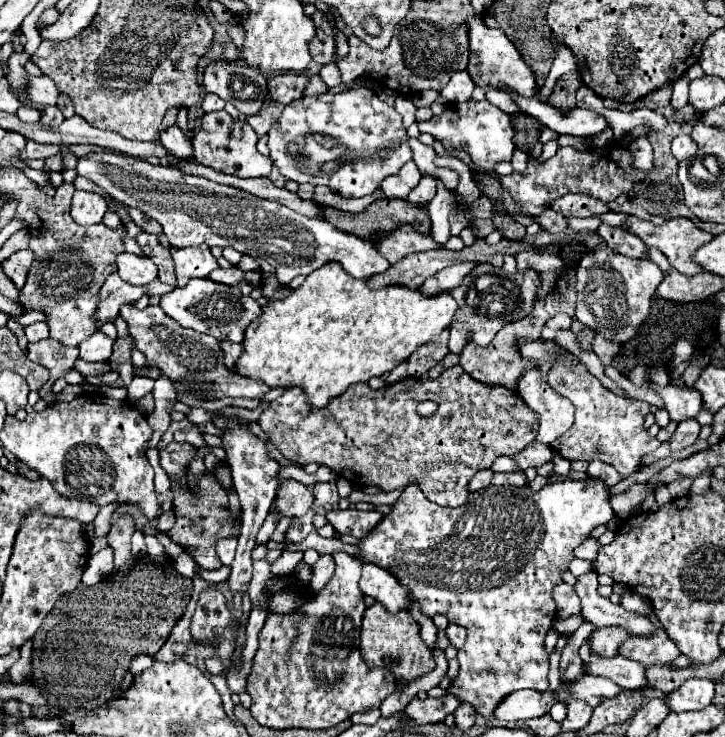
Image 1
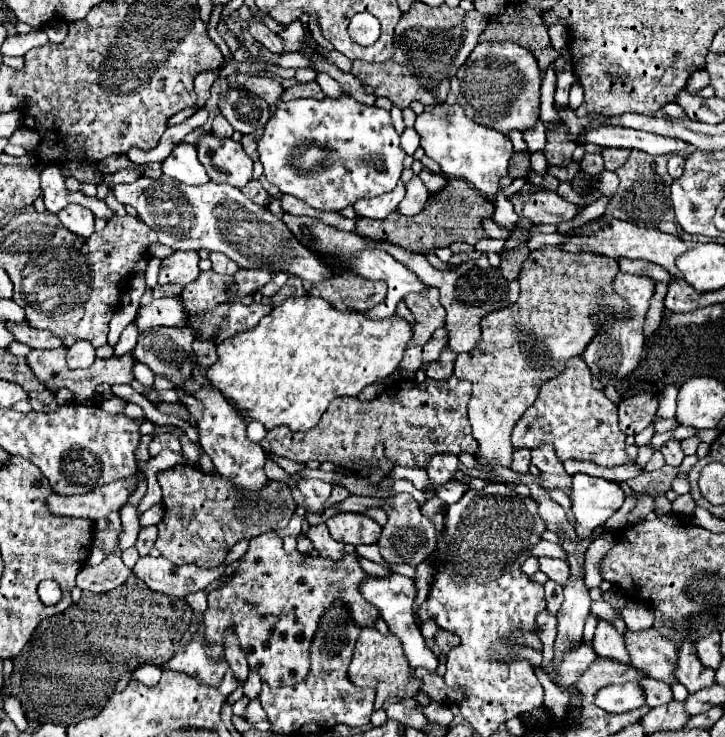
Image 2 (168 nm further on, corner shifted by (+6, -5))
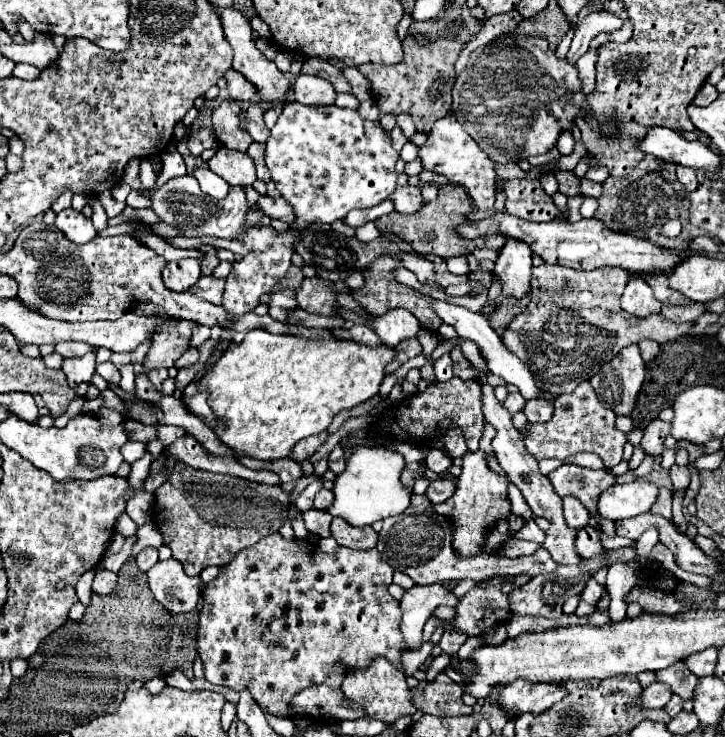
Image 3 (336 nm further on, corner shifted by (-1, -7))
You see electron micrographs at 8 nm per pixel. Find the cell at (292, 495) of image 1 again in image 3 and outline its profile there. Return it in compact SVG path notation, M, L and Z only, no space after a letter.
M179 463L175 465L171 479L167 479L167 483L163 483L163 487L159 487L159 491L155 493L153 521L157 529L163 533L165 545L173 551L173 559L183 563L187 575L199 575L209 565L223 567L231 563L237 551L251 547L265 535L277 533L283 527L283 523L289 521L289 511L291 511L291 495L283 491L279 485L245 481L231 475L191 469L185 463Z

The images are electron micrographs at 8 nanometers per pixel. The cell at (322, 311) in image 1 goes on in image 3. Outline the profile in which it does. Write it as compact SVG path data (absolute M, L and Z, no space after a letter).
M251 329L245 339L241 343L233 343L225 353L223 357L215 363L215 367L211 371L207 371L203 377L201 377L201 387L203 389L209 389L209 403L211 403L211 409L221 415L221 419L227 423L225 429L219 429L217 435L219 439L233 447L239 455L247 455L247 457L253 457L253 459L265 459L265 461L273 461L273 459L281 459L281 457L287 457L293 449L293 445L299 441L299 439L305 439L309 435L315 435L315 433L321 433L329 427L331 419L343 411L343 409L351 409L363 401L367 401L369 397L373 397L381 383L383 383L383 377L385 377L385 367L387 363L391 363L395 359L397 351L395 347L389 347L389 345L377 345L377 347L369 347L369 345L363 345L363 343L357 343L357 341L349 341L349 339L313 339L313 337L301 337L301 335L291 335L291 333L271 333L267 329Z

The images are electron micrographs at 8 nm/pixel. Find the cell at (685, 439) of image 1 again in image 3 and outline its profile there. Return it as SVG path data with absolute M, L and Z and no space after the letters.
M677 463L669 469L669 473L671 473L671 481L673 481L673 485L675 485L675 491L679 491L679 489L687 489L687 485L689 485L689 471L687 469L681 469Z

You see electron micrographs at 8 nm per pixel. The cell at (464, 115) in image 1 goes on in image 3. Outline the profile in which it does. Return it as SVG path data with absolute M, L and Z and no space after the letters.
M449 111L445 117L437 119L433 123L433 129L419 149L419 159L423 161L425 169L431 169L435 173L445 175L451 183L461 185L467 189L467 195L473 199L473 205L479 211L491 209L495 203L495 193L499 189L499 177L497 177L497 161L493 161L479 145L477 141L461 127L461 123L455 119L455 113Z

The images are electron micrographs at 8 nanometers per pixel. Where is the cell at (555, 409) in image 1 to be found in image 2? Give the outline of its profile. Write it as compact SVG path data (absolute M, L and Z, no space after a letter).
M542 445L538 449L532 449L532 465L540 469L544 489L560 489L570 497L572 477L564 473L564 467L560 459L554 455L552 445Z

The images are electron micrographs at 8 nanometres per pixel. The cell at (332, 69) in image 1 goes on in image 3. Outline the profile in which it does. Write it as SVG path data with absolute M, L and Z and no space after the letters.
M337 93L337 97L335 97L335 105L337 107L351 107L351 109L357 109L357 105L359 105L359 101L357 101L357 97L353 95L353 93Z

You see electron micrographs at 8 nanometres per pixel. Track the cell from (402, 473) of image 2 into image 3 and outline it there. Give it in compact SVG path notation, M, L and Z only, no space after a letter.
M441 477L429 481L427 497L429 497L431 503L443 503L443 501L447 501L453 493L455 493L455 483L453 483L453 481L447 481L447 479L441 479Z

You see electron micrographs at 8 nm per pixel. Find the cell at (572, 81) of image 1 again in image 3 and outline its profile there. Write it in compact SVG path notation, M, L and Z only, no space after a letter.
M557 169L557 171L555 171L555 177L557 177L557 181L559 181L559 191L561 191L561 193L565 193L567 197L579 193L579 183L581 183L581 179L579 179L573 171L561 171L561 169Z

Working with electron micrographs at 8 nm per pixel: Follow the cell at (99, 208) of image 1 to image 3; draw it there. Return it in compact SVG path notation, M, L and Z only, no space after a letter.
M73 207L57 213L55 227L59 227L73 243L87 243L97 235L91 219L85 217L81 211L75 211Z

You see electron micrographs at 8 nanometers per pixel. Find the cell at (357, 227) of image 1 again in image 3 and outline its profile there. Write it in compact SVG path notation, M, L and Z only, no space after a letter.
M447 183L447 185L441 185L441 193L435 201L431 203L425 203L421 207L421 211L417 211L415 215L399 215L397 211L393 211L391 215L387 217L379 217L375 223L377 223L377 229L381 233L393 233L397 235L401 241L409 243L413 247L413 251L421 253L421 255L427 255L427 253L433 253L433 255L439 255L439 257L455 257L455 255L467 255L479 247L491 247L491 249L501 249L503 247L503 241L505 237L503 235L487 235L487 237L479 237L479 239L463 239L457 229L459 225L467 223L467 213L473 213L475 207L467 195L467 191L459 185L453 185L453 183Z

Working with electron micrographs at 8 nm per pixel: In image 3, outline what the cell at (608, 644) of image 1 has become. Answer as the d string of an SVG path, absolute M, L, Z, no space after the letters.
M515 679L503 689L503 711L515 713L541 713L559 703L567 691L561 683L531 683L527 679Z

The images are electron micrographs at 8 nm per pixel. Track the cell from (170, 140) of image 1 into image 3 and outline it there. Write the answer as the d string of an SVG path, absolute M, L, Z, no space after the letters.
M195 167L193 177L199 181L203 193L207 193L207 195L211 195L215 199L223 199L227 195L227 191L229 191L229 185L219 175L215 175L213 171L209 171L205 167Z

